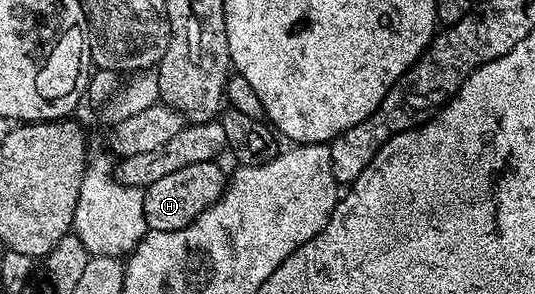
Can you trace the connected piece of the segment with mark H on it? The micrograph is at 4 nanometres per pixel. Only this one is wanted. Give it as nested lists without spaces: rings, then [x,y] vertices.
[[[215,161],[185,165],[185,169],[177,169],[177,173],[169,173],[145,188],[143,191],[144,215],[148,232],[185,229],[205,208],[218,203],[229,182],[228,176],[226,174],[223,176],[219,165]]]

